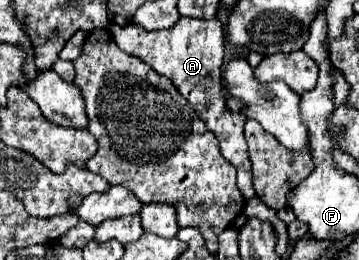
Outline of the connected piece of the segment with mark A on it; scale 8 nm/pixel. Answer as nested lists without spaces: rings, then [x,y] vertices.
[[[182,17],[176,27],[172,29],[156,29],[146,31],[140,25],[118,27],[110,25],[112,39],[120,49],[126,53],[138,55],[140,59],[148,61],[160,75],[168,77],[174,87],[194,105],[200,119],[206,123],[208,131],[212,131],[218,139],[220,153],[238,169],[238,187],[246,199],[254,197],[252,185],[252,171],[248,165],[248,151],[244,139],[244,121],[246,115],[242,111],[234,113],[226,107],[226,95],[222,93],[222,61],[224,61],[224,47],[226,47],[226,33],[224,25],[214,19],[188,19]]]

